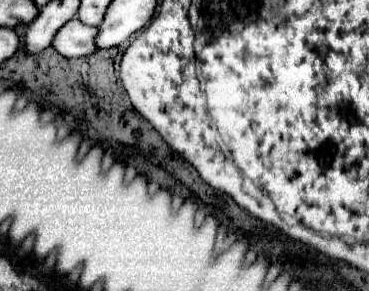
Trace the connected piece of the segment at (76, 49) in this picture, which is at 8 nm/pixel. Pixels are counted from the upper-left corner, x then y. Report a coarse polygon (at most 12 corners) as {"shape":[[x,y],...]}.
{"shape":[[73,18],[55,34],[53,46],[65,58],[97,50],[99,28]]}

